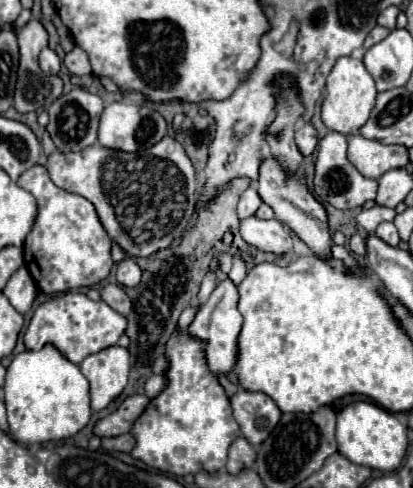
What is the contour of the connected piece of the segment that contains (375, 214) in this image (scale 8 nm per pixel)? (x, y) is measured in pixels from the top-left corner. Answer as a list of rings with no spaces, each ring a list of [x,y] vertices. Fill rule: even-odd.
[[[372,207],[372,209],[364,209],[364,211],[360,211],[360,215],[356,215],[356,225],[358,225],[358,229],[364,229],[366,233],[374,233],[382,221],[394,221],[394,217],[396,217],[394,209]]]

